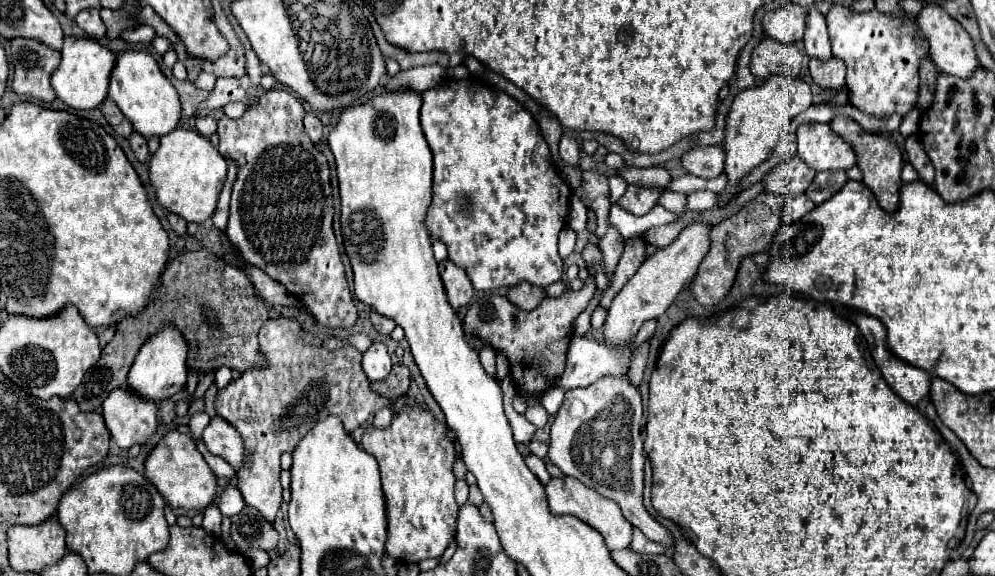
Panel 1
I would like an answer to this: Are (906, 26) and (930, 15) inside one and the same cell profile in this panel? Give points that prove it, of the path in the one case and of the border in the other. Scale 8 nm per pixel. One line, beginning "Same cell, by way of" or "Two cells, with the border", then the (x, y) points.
Two cells, with the border (916, 17), (917, 26), (919, 27), (920, 33), (924, 35), (924, 37), (928, 40), (929, 57)

